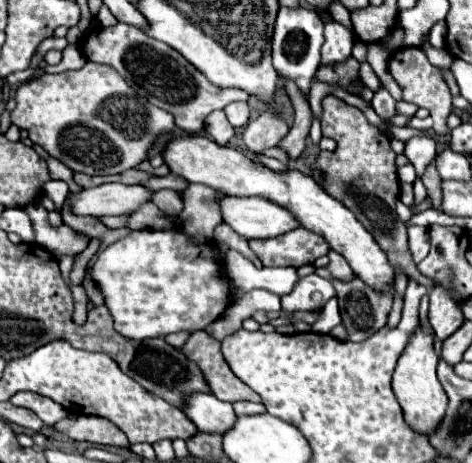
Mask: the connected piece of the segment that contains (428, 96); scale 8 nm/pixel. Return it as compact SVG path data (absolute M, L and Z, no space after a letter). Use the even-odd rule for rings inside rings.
M393 50L391 58L389 58L389 72L395 78L395 82L401 86L403 100L413 102L419 108L427 108L431 112L431 118L435 120L433 130L439 134L439 138L449 140L449 128L445 126L445 120L447 120L447 116L453 110L453 104L451 104L449 86L445 84L445 78L443 78L445 68L433 66L427 60L423 50Z

